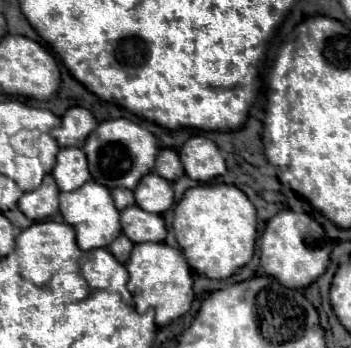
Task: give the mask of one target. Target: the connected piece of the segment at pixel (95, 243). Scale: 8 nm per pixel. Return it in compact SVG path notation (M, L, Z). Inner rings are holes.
M91 180L87 184L83 184L81 188L73 190L73 192L63 192L59 196L61 200L61 214L63 220L67 224L71 224L77 232L77 244L81 250L91 250L91 248L107 248L111 244L111 240L115 240L115 236L121 234L121 224L119 224L119 210L115 208L109 190Z

